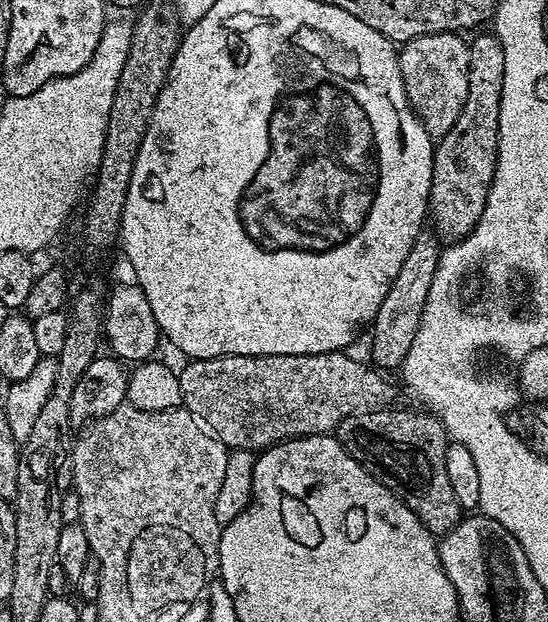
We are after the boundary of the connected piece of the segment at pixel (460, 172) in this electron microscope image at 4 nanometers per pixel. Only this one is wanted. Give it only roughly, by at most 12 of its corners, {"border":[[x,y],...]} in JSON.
{"border":[[468,48],[468,100],[434,147],[443,243],[472,232],[498,159],[504,48]]}

